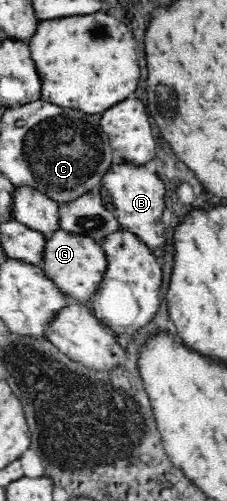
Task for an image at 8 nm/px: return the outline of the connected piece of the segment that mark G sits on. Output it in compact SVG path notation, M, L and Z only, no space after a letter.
M60 228L47 237L42 247L42 263L46 277L56 284L60 292L69 300L84 303L94 295L107 267L106 256L99 242Z

